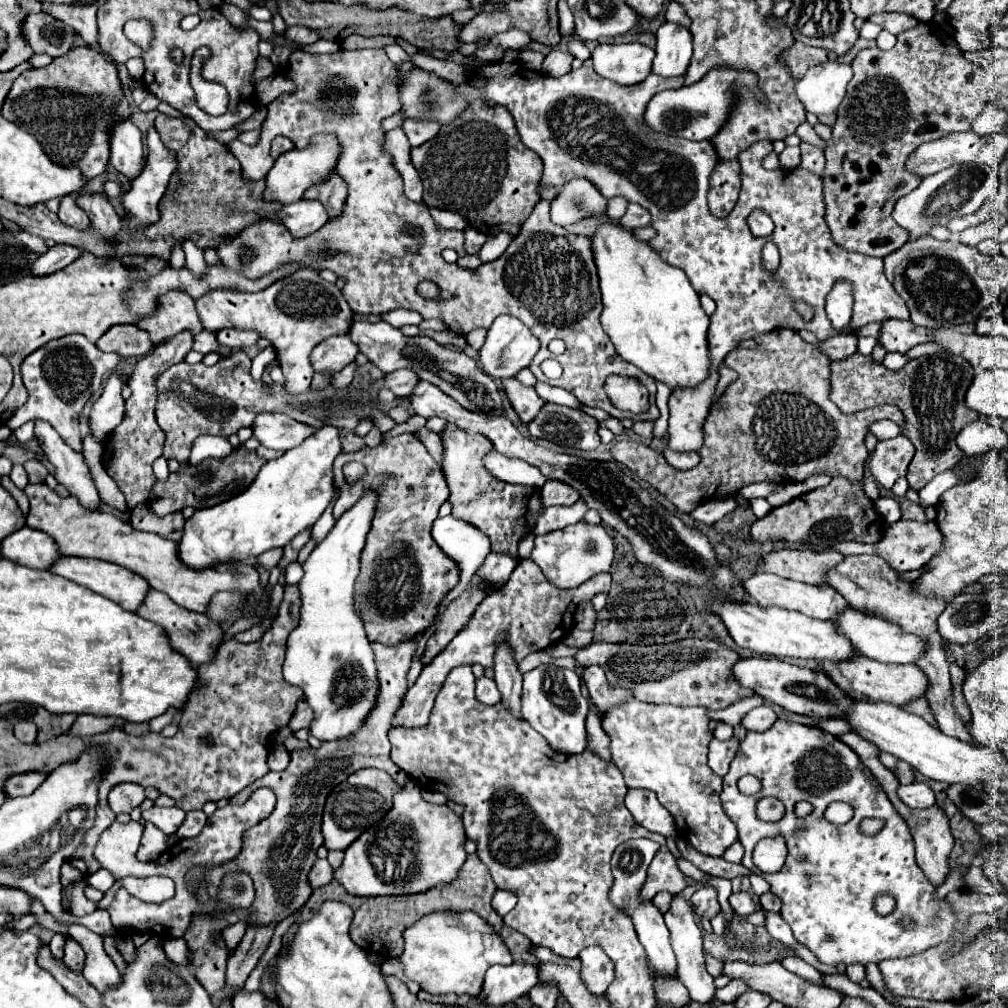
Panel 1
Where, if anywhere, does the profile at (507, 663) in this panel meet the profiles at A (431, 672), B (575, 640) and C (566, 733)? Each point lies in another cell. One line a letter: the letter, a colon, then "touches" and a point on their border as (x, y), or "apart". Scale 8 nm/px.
A: touches (508, 646)
B: apart
C: touches (520, 696)

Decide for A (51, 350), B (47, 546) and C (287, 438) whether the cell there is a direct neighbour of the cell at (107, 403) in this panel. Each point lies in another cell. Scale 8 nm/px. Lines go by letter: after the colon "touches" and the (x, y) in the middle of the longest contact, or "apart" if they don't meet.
A: touches (106, 378)
B: apart
C: apart

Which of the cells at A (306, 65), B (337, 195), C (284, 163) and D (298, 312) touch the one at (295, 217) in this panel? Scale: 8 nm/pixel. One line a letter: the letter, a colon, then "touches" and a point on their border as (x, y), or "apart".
A: touches (301, 236)
B: touches (321, 203)
C: touches (293, 202)
D: apart

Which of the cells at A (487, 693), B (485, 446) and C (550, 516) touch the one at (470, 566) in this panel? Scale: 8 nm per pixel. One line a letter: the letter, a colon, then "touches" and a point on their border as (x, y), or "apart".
A: apart
B: touches (475, 527)
C: apart

